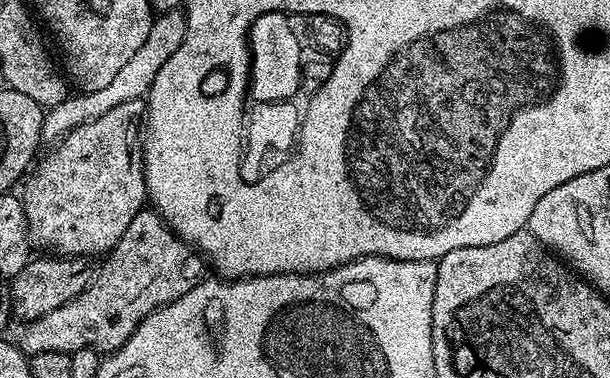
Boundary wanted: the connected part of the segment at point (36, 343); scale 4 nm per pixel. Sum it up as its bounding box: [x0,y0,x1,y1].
[18,209,206,357]

